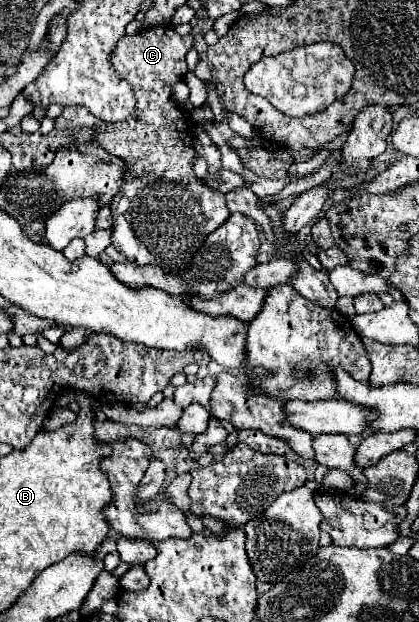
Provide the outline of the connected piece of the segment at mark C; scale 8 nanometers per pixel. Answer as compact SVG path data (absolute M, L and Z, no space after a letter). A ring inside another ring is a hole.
M159 25L151 29L143 29L141 33L133 37L121 37L117 41L117 47L111 53L111 63L115 65L115 71L133 85L133 93L137 99L137 105L133 109L133 115L129 119L123 119L121 125L103 123L101 119L95 119L91 111L85 111L85 107L69 105L63 107L61 115L55 119L57 131L81 131L81 129L95 129L93 143L101 145L111 155L125 161L125 187L113 197L109 203L111 215L113 215L113 229L111 229L111 243L131 261L137 265L157 265L167 273L181 273L185 271L197 249L201 247L203 239L217 229L225 219L229 217L229 209L225 205L225 195L219 191L213 191L203 179L199 179L193 173L193 163L197 159L197 151L193 151L193 133L189 133L189 117L185 111L181 111L175 101L171 99L173 85L179 83L187 73L185 55L193 47L193 37L181 37L171 25Z

